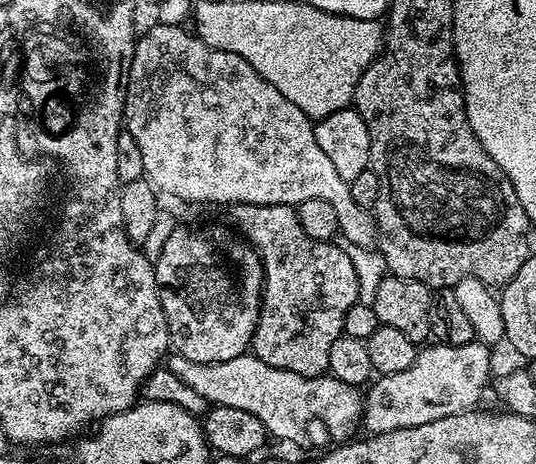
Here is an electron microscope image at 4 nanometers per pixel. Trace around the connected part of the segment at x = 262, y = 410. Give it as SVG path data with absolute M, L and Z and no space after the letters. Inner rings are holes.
M252 352L223 362L189 362L180 353L175 353L173 357L169 359L168 368L180 376L188 388L200 392L207 403L250 412L260 420L271 439L287 438L290 442L298 442L306 434L306 425L318 421L326 425L334 440L346 440L355 433L354 429L359 429L362 421L364 398L359 387L349 386L335 378L309 378L300 376L300 372L272 368Z

